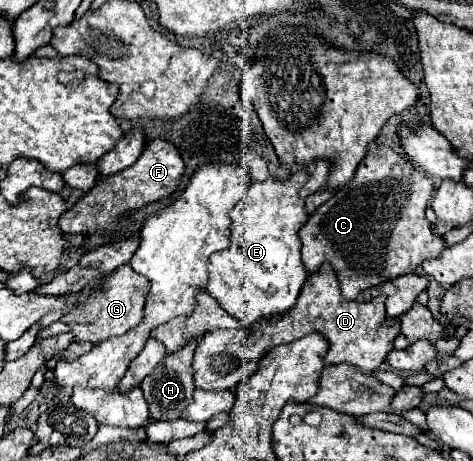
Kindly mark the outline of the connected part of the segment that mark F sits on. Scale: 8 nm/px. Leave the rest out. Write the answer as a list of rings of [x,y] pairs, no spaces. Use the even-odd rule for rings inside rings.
[[[153,139],[143,147],[141,157],[131,167],[109,177],[99,177],[95,187],[89,189],[89,193],[85,193],[71,209],[67,209],[59,217],[57,225],[65,233],[83,233],[83,235],[117,229],[123,213],[135,211],[153,201],[169,197],[177,189],[183,171],[185,163],[177,153],[175,145],[165,139]]]

